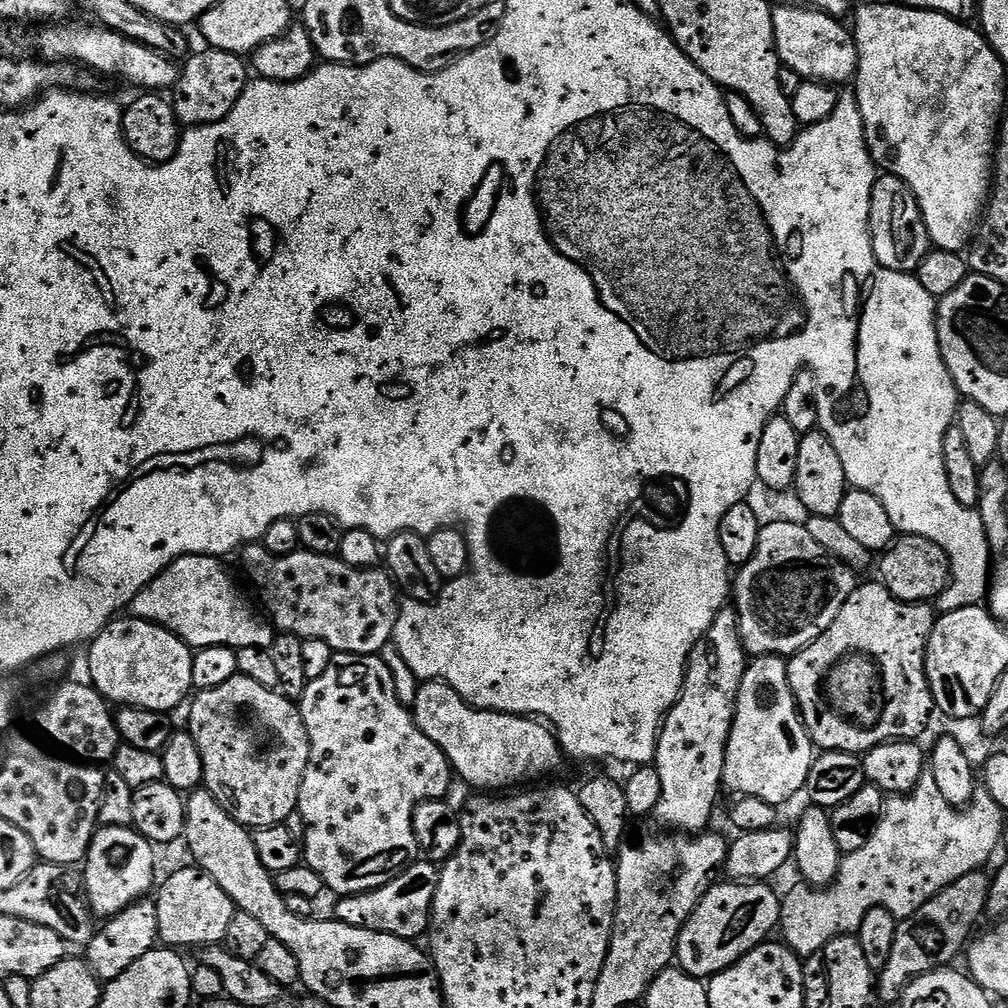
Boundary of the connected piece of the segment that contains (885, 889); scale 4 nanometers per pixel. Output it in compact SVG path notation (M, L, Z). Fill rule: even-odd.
M925 770L922 778L918 782L918 786L914 786L914 790L906 796L888 796L884 801L884 813L880 815L878 826L872 832L872 836L866 842L866 846L862 846L862 850L854 850L847 853L840 861L840 869L836 875L836 880L829 884L826 888L813 888L811 884L803 882L797 883L797 888L792 888L788 893L783 893L780 902L780 923L779 931L784 931L782 936L783 943L787 944L797 956L807 958L814 955L818 950L822 950L822 946L826 946L826 942L830 942L839 936L851 936L859 933L862 926L862 918L866 918L866 914L870 914L870 910L875 908L885 908L890 910L890 914L894 914L897 918L903 918L914 914L926 902L930 902L930 898L937 896L939 892L946 886L950 886L950 882L958 882L958 878L962 878L964 874L979 871L995 852L998 844L1002 840L1004 832L1004 816L1005 809L1002 809L994 802L988 790L982 786L977 787L973 798L965 808L955 808L950 806L950 802L946 802L946 798L942 798L941 792L938 791L938 782L934 782L934 774L931 770Z

